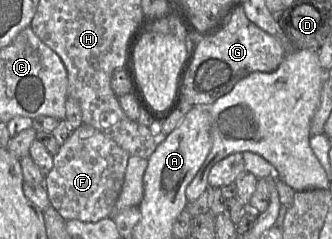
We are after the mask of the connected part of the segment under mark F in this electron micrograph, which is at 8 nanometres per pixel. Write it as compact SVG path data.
M82 124L53 156L53 168L45 177L51 205L67 220L95 223L112 214L120 194L130 155L113 139Z

